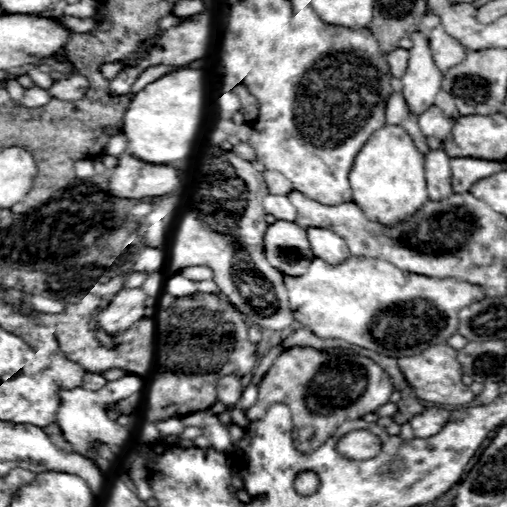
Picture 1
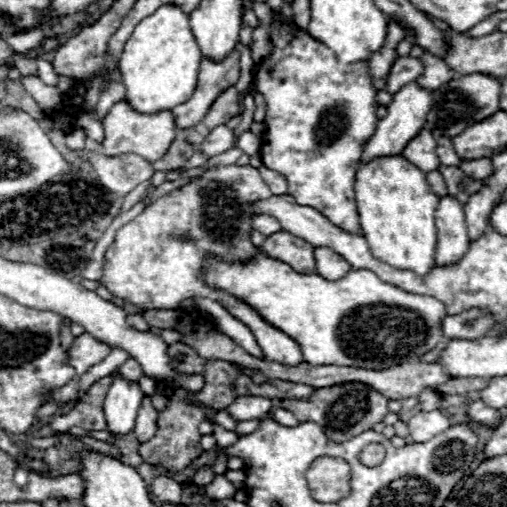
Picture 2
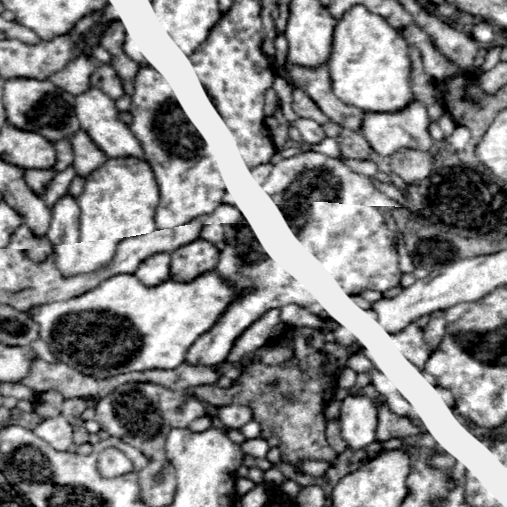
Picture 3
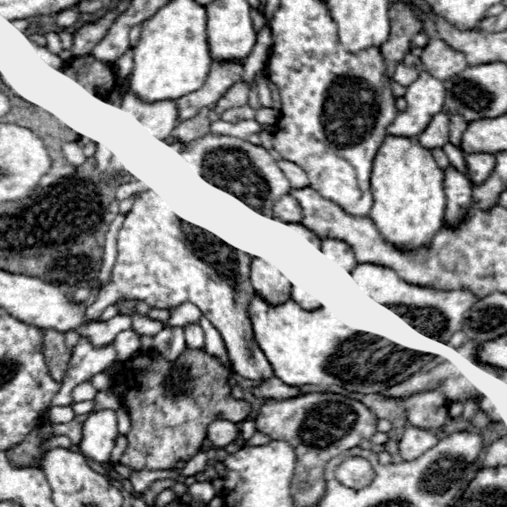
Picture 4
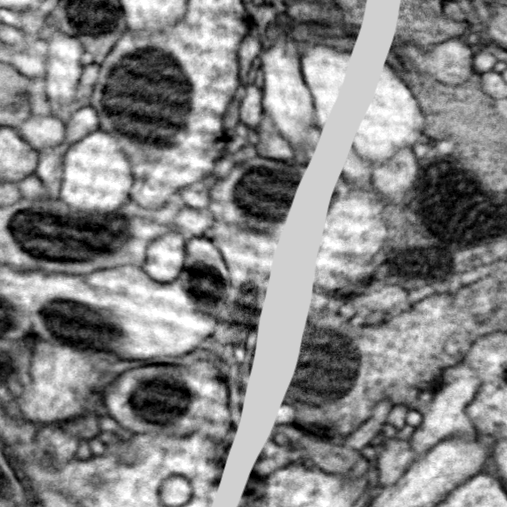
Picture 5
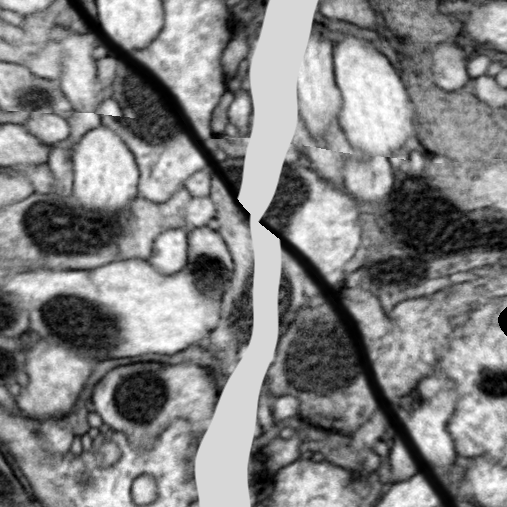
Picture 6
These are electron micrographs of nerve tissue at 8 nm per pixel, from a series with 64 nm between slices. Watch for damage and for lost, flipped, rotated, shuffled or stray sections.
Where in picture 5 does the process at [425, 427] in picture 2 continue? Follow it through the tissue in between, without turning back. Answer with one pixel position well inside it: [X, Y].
[52, 447]

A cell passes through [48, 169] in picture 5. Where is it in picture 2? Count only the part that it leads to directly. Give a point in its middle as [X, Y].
[452, 240]

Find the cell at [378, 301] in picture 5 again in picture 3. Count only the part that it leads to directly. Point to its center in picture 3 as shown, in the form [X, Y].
[409, 344]

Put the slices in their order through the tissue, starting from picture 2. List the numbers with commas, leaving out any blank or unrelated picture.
2, 3, 4, 1, 6, 5

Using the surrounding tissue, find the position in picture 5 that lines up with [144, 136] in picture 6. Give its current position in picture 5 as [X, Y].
[141, 144]

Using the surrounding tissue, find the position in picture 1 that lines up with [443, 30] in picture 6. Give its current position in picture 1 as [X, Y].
[79, 48]

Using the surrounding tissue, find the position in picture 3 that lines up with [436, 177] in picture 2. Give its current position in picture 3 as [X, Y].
[75, 184]

